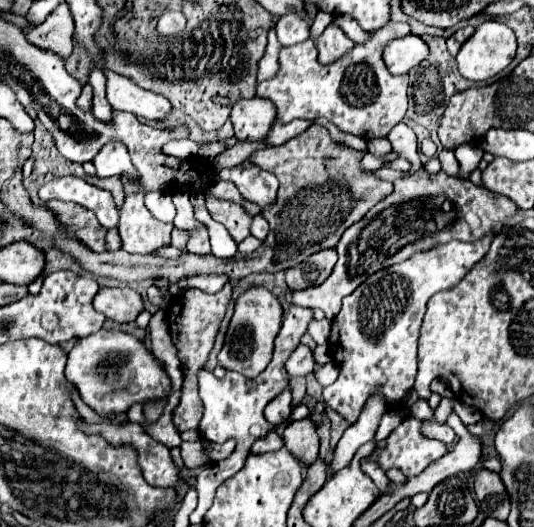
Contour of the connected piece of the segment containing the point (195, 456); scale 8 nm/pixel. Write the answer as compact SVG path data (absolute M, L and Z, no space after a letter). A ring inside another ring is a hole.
M196 440L196 442L184 442L184 444L180 446L180 450L182 450L184 466L186 466L188 470L196 470L196 468L200 468L200 466L210 464L208 456L204 454L204 444L202 444L202 440Z

